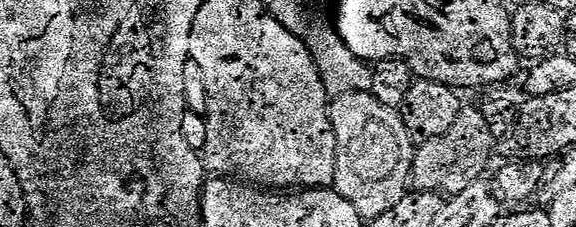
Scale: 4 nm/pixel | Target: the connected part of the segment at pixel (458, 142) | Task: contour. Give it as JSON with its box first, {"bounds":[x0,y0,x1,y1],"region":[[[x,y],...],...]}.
{"bounds":[410,109,493,196],"region":[[[460,109],[459,119],[440,138],[424,141],[415,151],[415,159],[411,165],[410,185],[416,191],[425,194],[454,196],[465,192],[469,184],[480,181],[484,176],[483,169],[491,158],[493,139],[489,132],[489,124],[485,124],[482,109]]]}

